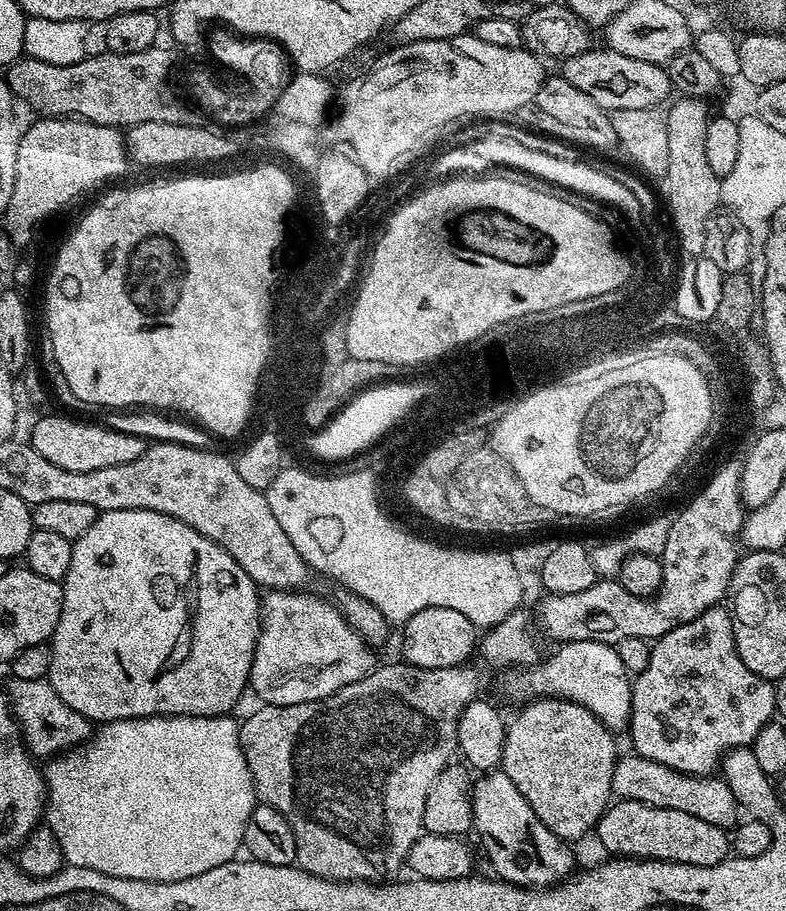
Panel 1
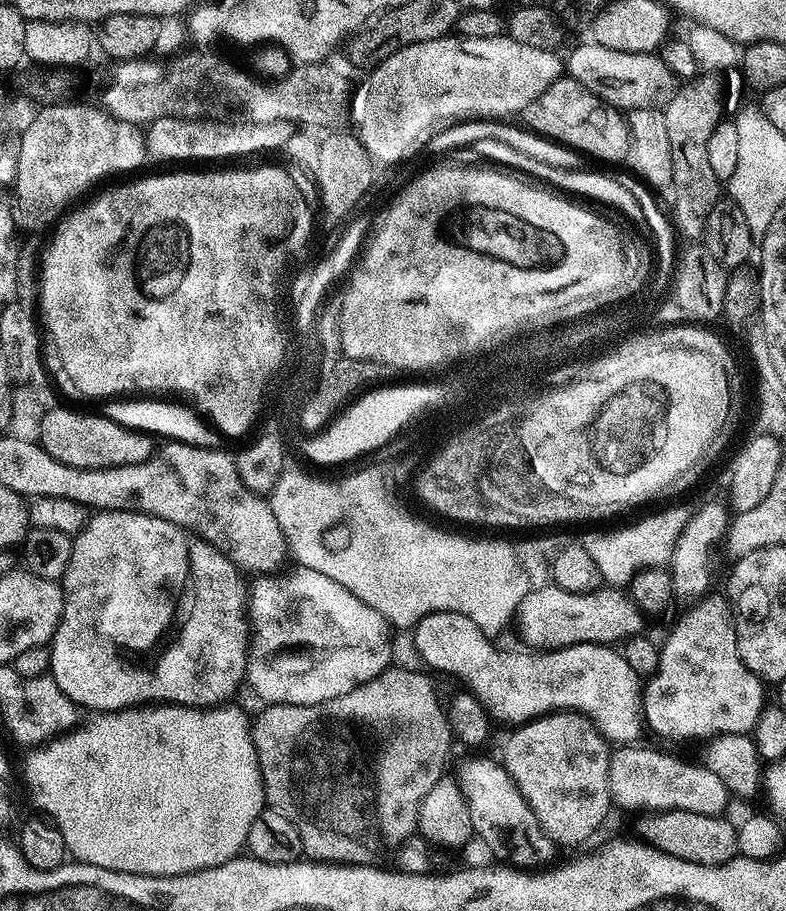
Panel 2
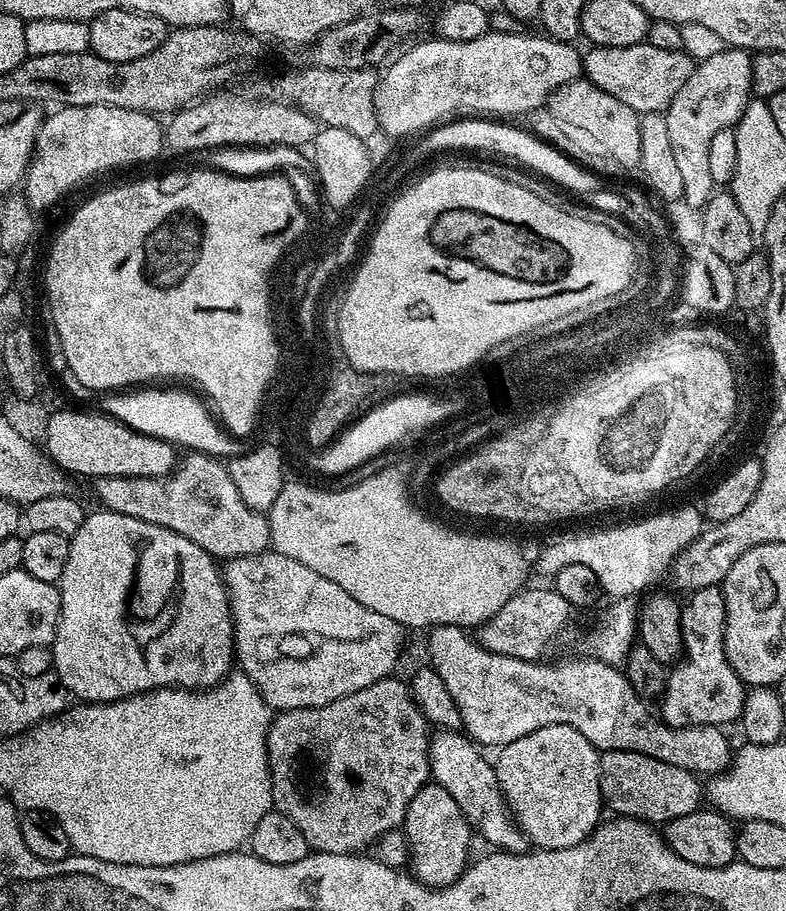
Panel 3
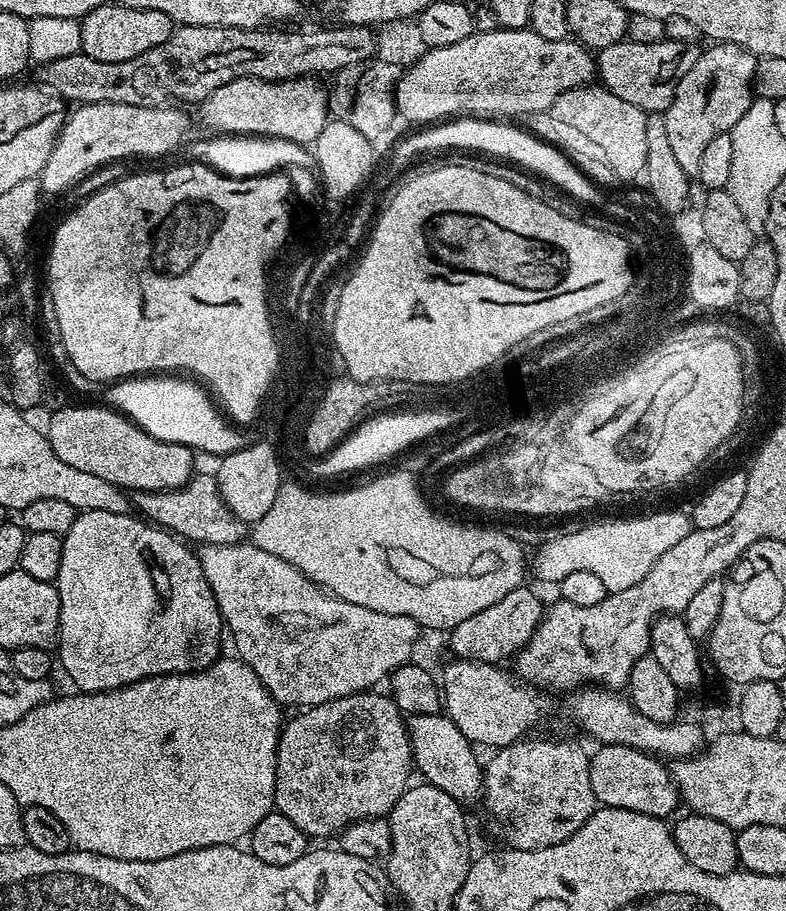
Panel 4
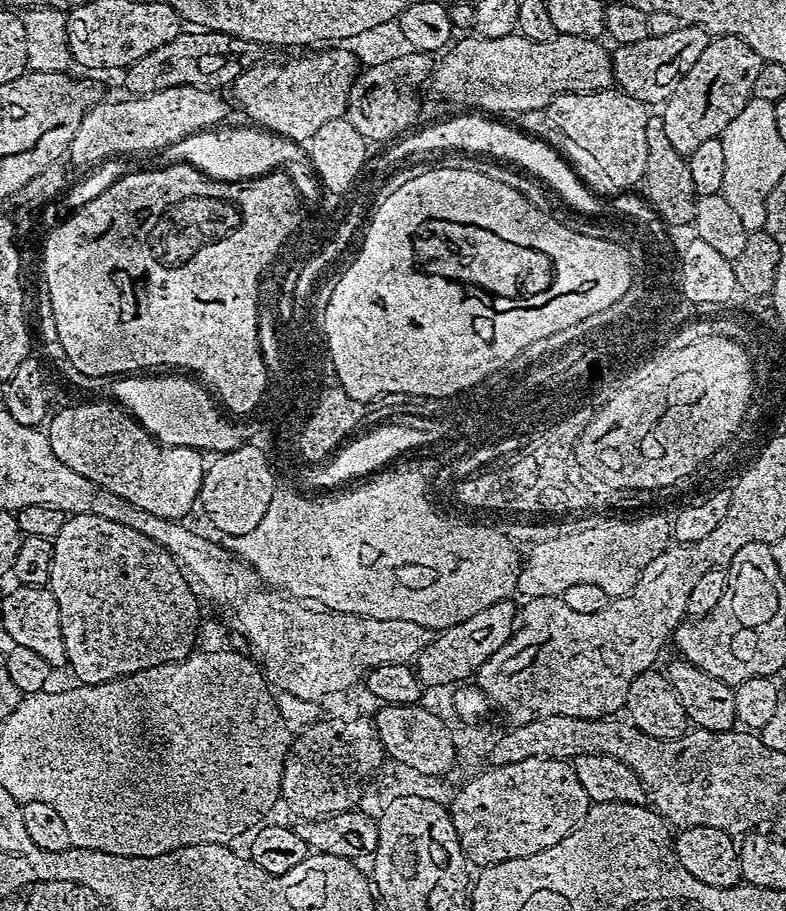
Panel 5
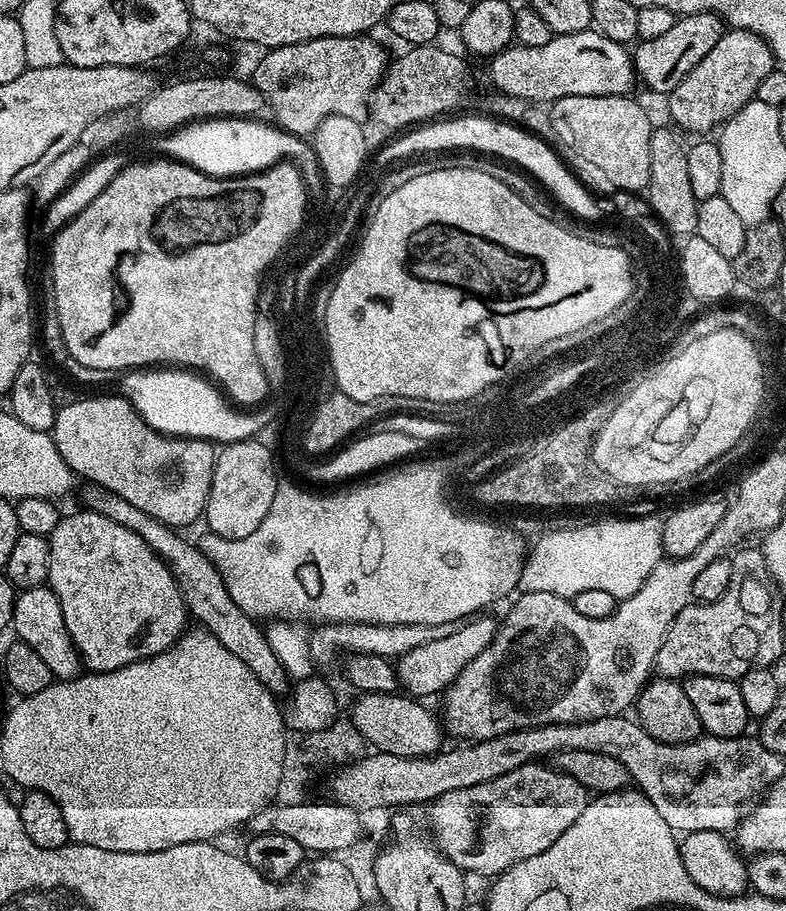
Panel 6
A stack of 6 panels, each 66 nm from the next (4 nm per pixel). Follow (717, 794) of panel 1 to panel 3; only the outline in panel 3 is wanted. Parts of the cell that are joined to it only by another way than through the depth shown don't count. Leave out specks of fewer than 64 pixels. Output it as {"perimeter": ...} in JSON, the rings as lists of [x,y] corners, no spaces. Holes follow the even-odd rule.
{"perimeter":[[[605,751],[600,758],[600,798],[607,807],[609,804],[613,808],[616,816],[663,826],[674,818],[682,818],[682,814],[701,811],[702,780],[697,773],[644,754]]]}

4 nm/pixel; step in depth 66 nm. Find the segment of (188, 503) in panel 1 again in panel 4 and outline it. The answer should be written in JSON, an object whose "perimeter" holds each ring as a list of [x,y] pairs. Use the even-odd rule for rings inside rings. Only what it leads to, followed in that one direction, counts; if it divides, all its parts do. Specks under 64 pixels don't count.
{"perimeter":[[[193,475],[192,479],[180,488],[169,492],[135,492],[130,499],[135,511],[141,517],[147,518],[154,524],[185,538],[187,541],[196,540],[201,544],[238,544],[245,539],[245,521],[231,512],[222,498],[216,485],[215,475]]]}

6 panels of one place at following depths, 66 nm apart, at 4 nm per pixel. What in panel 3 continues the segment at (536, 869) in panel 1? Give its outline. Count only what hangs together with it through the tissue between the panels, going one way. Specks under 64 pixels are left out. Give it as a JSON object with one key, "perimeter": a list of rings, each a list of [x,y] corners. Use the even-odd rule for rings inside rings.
{"perimeter":[[[437,731],[428,742],[428,771],[431,779],[442,786],[442,790],[446,790],[454,802],[458,802],[458,810],[462,810],[475,835],[492,844],[488,846],[502,852],[529,851],[528,837],[512,819],[512,813],[508,811],[508,804],[498,786],[493,761],[487,760],[482,753],[463,731]]]}

